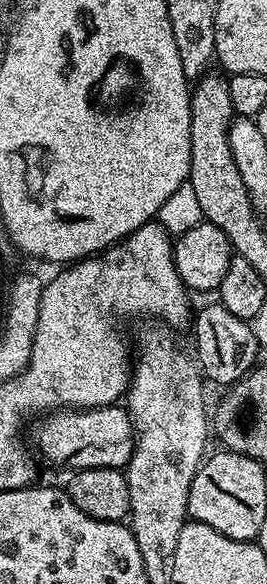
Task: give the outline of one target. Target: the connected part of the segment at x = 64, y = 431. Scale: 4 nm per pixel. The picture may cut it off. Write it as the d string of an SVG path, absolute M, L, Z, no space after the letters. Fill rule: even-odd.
M122 405L108 407L91 407L89 409L57 409L43 414L37 420L38 428L34 431L34 443L38 446L37 454L55 463L58 467L70 467L74 471L83 471L93 467L117 467L125 468L134 452L134 423L130 419L130 413Z

